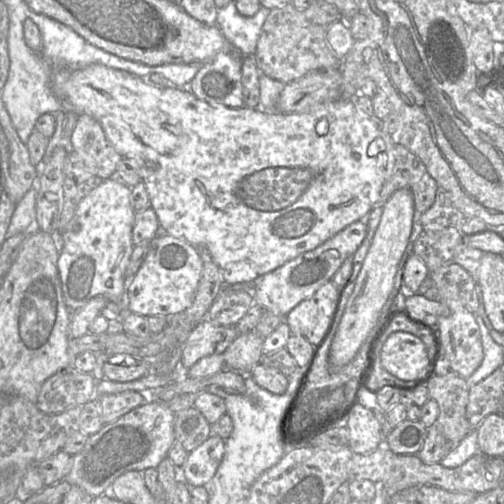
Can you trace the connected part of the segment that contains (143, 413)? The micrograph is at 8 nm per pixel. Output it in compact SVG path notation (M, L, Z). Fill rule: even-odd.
M154 401L104 425L96 434L89 436L82 451L73 456L72 468L64 480L80 487L87 498L92 498L109 492L113 481L127 471L143 472L147 468L157 468L176 441L174 415L166 403Z

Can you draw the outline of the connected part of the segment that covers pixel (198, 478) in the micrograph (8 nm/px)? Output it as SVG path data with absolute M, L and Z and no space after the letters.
M209 436L201 445L189 452L181 467L180 478L189 487L203 486L215 475L224 455L225 440Z

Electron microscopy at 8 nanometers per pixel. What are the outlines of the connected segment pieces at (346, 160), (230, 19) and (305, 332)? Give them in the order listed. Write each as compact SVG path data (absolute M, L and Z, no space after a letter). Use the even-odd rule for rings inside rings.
M91 64L79 69L56 69L52 75L51 88L63 103L66 112L87 114L94 118L101 125L115 151L123 158L133 159L137 163L138 173L150 199L150 207L155 211L160 223L160 233L185 240L193 246L206 247L221 270L226 286L254 283L264 274L304 252L317 248L353 222L365 219L375 206L383 205L380 203L380 192L392 173L395 143L372 119L357 110L352 101L323 102L307 112L287 114L278 111L265 112L245 106L229 108L200 100L188 88L153 86L145 83L139 76L102 64Z
M235 2L218 9L216 25L226 40L243 57L256 53L261 30L270 10L261 6L252 17L242 16L236 9Z
M330 280L323 284L310 298L303 300L294 307L284 318L291 334L304 337L314 346L318 344L326 331L340 288L336 287L332 280Z

